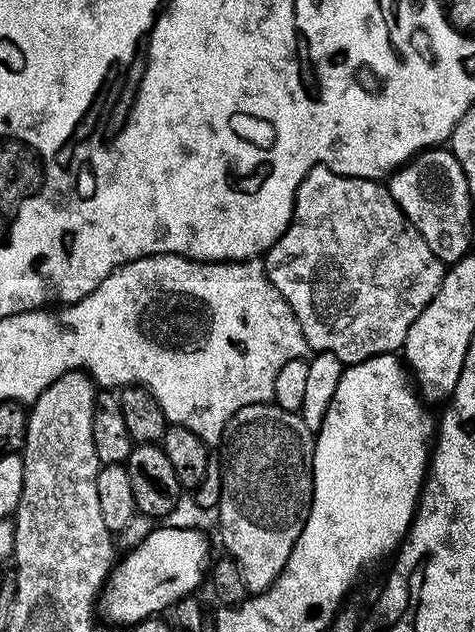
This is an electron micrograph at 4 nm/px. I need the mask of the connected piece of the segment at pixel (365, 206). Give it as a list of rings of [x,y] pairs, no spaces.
[[[327,165],[308,171],[296,191],[290,225],[281,239],[266,250],[262,261],[270,282],[296,315],[307,350],[315,354],[331,352],[346,367],[361,366],[368,359],[397,349],[399,352],[412,323],[437,295],[447,270],[428,247],[424,235],[394,203],[389,188],[372,178],[345,177]]]

